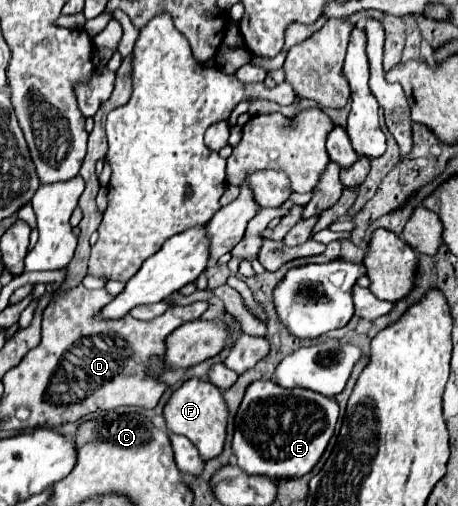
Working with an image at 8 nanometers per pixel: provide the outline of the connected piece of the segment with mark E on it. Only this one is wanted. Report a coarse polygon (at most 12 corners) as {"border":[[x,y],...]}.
{"border":[[253,381],[235,417],[247,475],[295,479],[325,453],[339,405]]}

